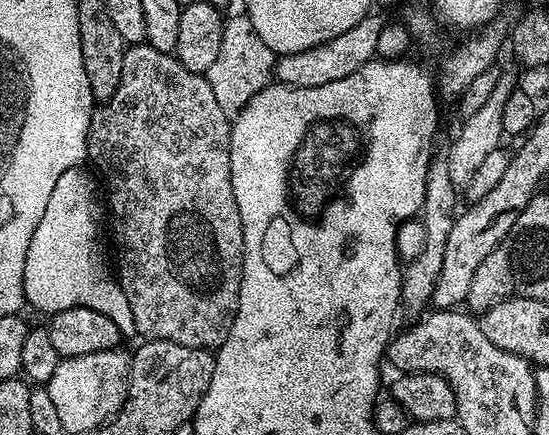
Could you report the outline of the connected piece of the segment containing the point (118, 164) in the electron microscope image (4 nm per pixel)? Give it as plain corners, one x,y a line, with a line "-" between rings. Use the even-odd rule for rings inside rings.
146,43
138,45
127,45
125,51
125,60
121,66
121,83
117,83
117,91
113,91
113,95
107,101
102,102
98,106
97,111
92,112
91,122
89,123
89,131
87,132
87,156
90,164
95,164
99,168
98,176
105,182
105,201
109,206
109,229
115,232
115,257
113,253
113,265
117,270
117,280
119,286
125,291
125,299
129,299
129,307
133,310
133,323
135,324
136,334
142,335
144,338
153,341
172,341
173,343
181,343
185,347
197,347
198,349
210,349
217,351
225,343
225,339
229,335
229,331
235,322
235,316
239,310
239,284
243,278
243,228
241,227
241,211
237,211
237,199
233,195
233,183
231,182
231,123
232,118
221,109
217,103
213,90
206,81
204,74
189,71
189,67
185,67
178,57
170,53
162,53
157,51
157,47

